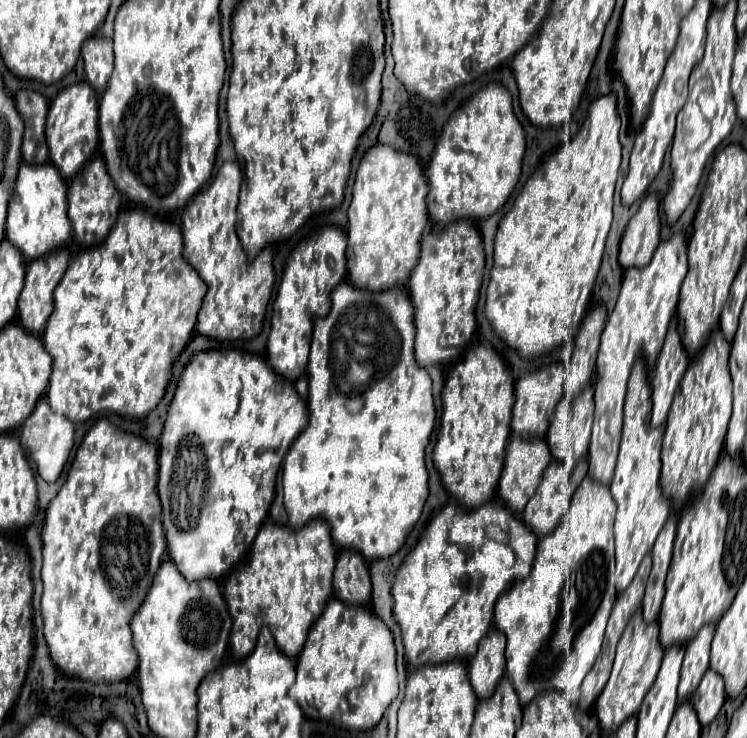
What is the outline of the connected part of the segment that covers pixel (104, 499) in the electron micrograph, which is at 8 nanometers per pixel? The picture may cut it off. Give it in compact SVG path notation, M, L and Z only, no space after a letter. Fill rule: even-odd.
M100 418L84 436L64 486L46 510L42 528L44 638L54 666L68 678L110 684L126 680L136 672L138 654L132 646L130 620L144 602L166 552L156 484L158 448Z

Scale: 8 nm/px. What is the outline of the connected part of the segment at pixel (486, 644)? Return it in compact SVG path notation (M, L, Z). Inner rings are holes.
M494 628L490 630L488 638L480 642L480 650L470 660L468 676L478 700L488 698L488 694L496 690L500 678L504 676L504 668L506 668L504 646L506 646L504 634L500 634L500 630Z

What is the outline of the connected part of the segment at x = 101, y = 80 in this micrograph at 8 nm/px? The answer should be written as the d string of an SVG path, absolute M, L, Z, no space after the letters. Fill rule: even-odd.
M100 36L88 38L82 46L82 58L86 64L86 80L98 94L102 94L114 68L112 40Z

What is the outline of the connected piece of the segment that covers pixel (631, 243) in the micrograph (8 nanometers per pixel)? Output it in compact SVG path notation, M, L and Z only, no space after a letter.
M648 194L622 236L620 266L624 270L634 266L646 266L652 260L652 254L661 240L661 223L658 213L658 196Z

